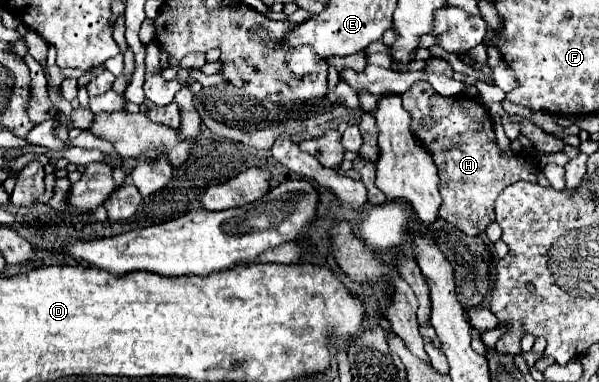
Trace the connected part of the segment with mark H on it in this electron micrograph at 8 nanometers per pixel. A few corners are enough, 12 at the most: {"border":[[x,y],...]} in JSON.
{"border":[[428,81],[404,95],[440,175],[440,217],[466,235],[494,221],[536,160],[506,159],[474,97]]}

